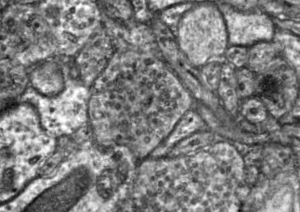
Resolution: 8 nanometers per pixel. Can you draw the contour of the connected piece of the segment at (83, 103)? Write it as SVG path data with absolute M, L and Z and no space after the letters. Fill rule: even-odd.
M66 59L54 60L58 62L63 74L64 88L62 92L56 96L46 96L38 92L33 86L28 85L17 102L29 103L34 106L44 131L55 138L59 138L61 136L72 136L80 127L89 123L88 103L92 89L83 85L79 79L70 76L70 61Z

